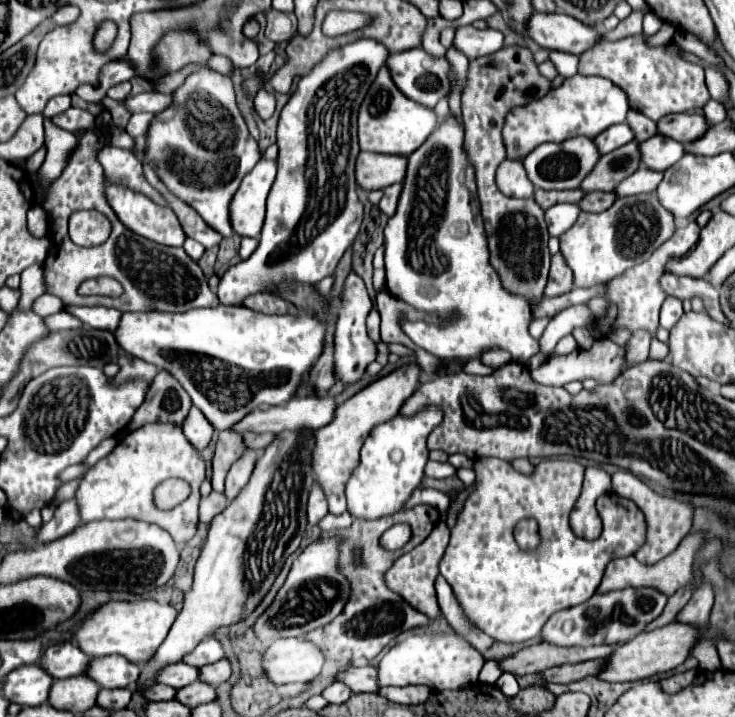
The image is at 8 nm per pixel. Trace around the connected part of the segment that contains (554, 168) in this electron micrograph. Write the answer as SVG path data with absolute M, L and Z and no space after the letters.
M574 136L568 138L564 142L546 142L536 146L524 160L524 168L528 172L530 182L536 188L544 188L544 190L574 190L580 188L582 180L592 172L592 168L596 166L596 162L600 160L600 152L594 144L592 138L588 136Z

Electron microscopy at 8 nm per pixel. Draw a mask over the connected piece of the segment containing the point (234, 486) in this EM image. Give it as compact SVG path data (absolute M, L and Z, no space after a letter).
M248 450L228 472L226 476L226 488L224 488L224 496L228 500L234 500L240 490L248 484L250 476L252 476L252 470L254 470L254 462L256 462L256 452L254 450Z

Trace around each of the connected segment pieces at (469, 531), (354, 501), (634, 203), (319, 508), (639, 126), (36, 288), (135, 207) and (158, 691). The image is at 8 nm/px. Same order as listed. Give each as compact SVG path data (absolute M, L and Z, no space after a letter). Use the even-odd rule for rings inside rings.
M478 458L476 460L476 490L466 500L462 512L458 514L458 522L452 528L452 538L446 548L446 554L440 562L440 574L448 580L452 586L460 608L464 616L472 622L474 628L482 630L484 634L498 638L498 642L506 644L518 644L532 638L540 638L540 630L544 628L546 620L564 608L576 606L586 602L598 588L604 568L614 558L626 558L632 556L642 544L646 534L646 522L640 508L622 496L616 494L604 494L596 502L596 509L602 522L604 530L598 540L588 542L578 538L570 528L570 512L576 502L576 496L572 494L572 462L568 460L542 460L532 476L532 494L524 496L524 502L518 502L516 498L504 508L488 510L482 516L482 542L480 542L480 476L524 476L516 472L508 462L498 458ZM520 518L534 518L538 522L540 532L540 544L534 550L522 550L514 536L512 528Z
M424 406L414 416L398 414L392 420L372 428L360 450L360 464L354 468L346 484L348 512L352 518L376 520L404 510L402 506L410 500L412 492L424 478L424 466L428 462L426 438L434 426L440 426L442 420L444 412L440 406Z
M654 192L618 198L600 214L580 212L576 224L560 236L560 252L574 272L576 288L592 288L606 284L624 274L634 264L650 258L650 254L674 234L674 218L664 210Z
M314 486L308 498L308 524L310 526L318 524L326 514L328 514L328 504L326 504L324 492L318 486Z
M630 110L630 112L628 112L626 122L628 122L628 126L632 128L634 138L636 138L638 142L644 142L644 140L648 140L648 138L652 138L652 136L658 134L656 122L654 122L654 120L648 120L648 116L644 116L644 114L636 112L636 110Z
M36 264L32 268L26 268L22 272L22 284L20 284L22 300L18 304L18 310L24 310L30 306L38 296L46 294L46 284L44 284L44 264Z
M104 178L104 192L106 192L106 200L112 206L114 214L120 218L120 222L128 230L132 230L138 236L144 236L144 238L148 238L152 242L164 244L164 246L182 246L184 244L186 234L184 234L184 230L182 230L176 214L170 208L162 208L162 206L154 204L150 198L146 198L144 194L132 192L130 188L124 188L122 184L114 184L108 178Z
M156 684L156 686L152 686L150 690L148 690L148 700L172 700L172 698L176 698L176 688L172 688L172 686L164 686L164 684Z

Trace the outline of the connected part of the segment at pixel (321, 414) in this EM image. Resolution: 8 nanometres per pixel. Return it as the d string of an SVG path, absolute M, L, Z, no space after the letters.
M330 394L318 396L296 396L288 404L272 406L270 410L254 410L244 420L240 420L234 430L244 432L274 432L280 434L284 430L300 432L300 430L318 430L334 420L336 400Z

